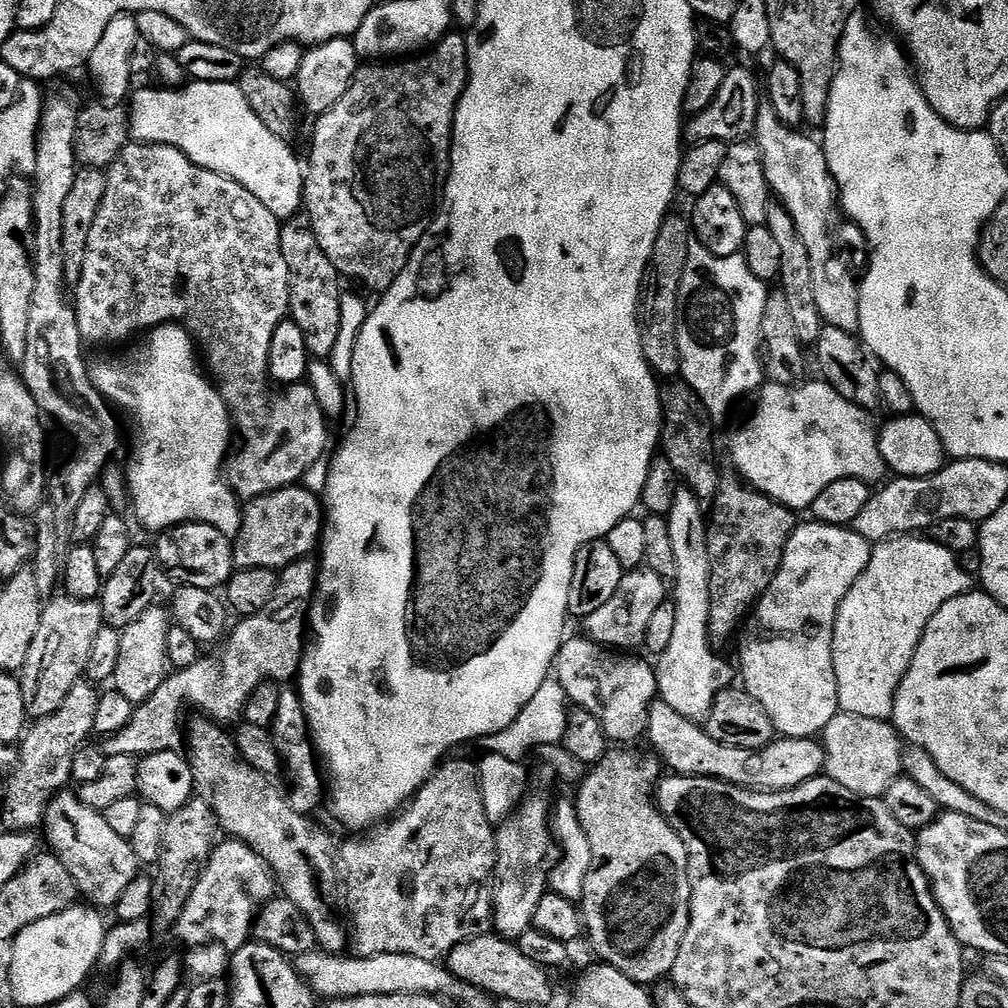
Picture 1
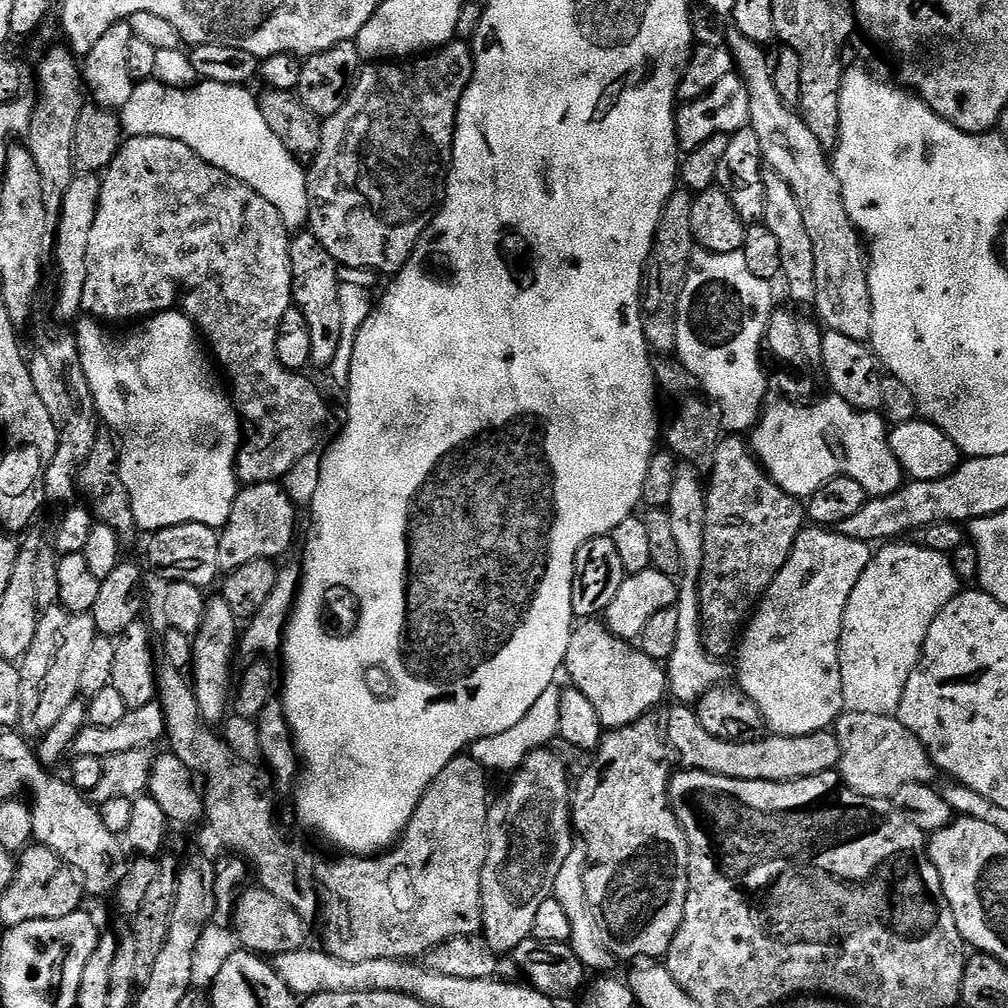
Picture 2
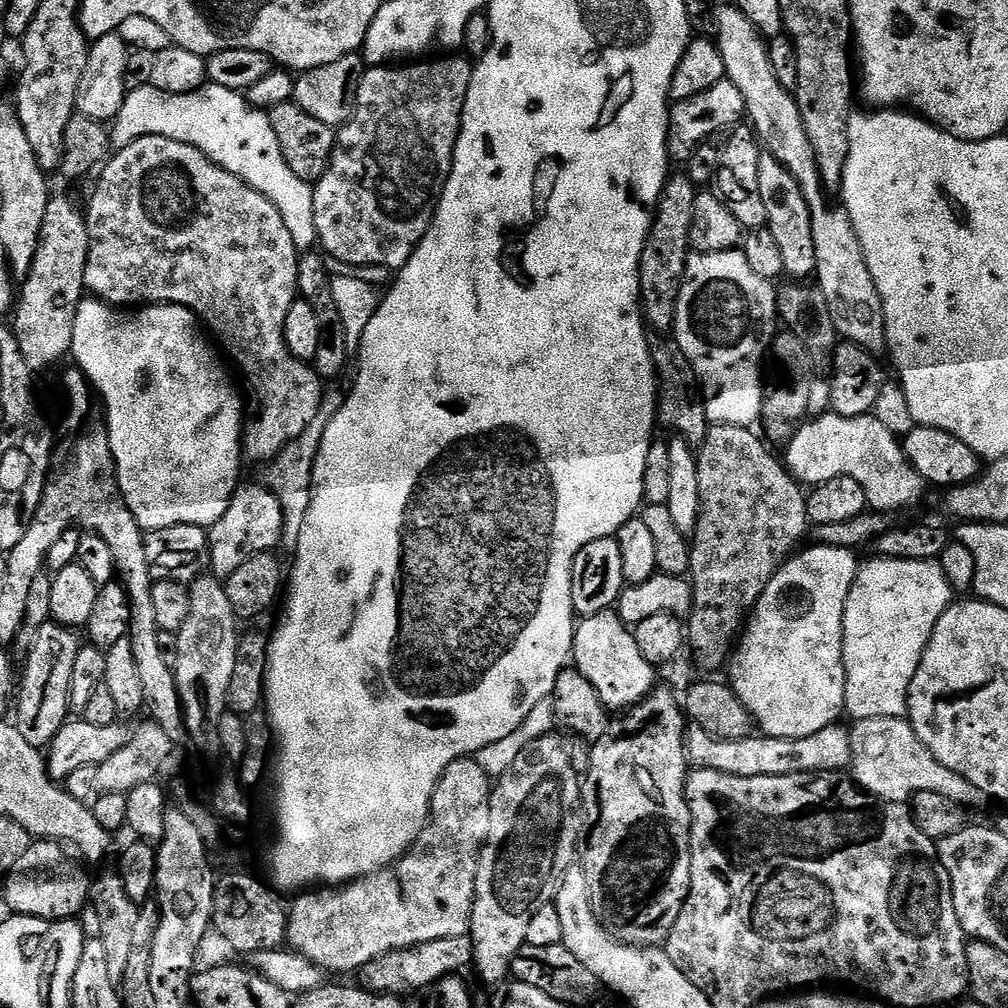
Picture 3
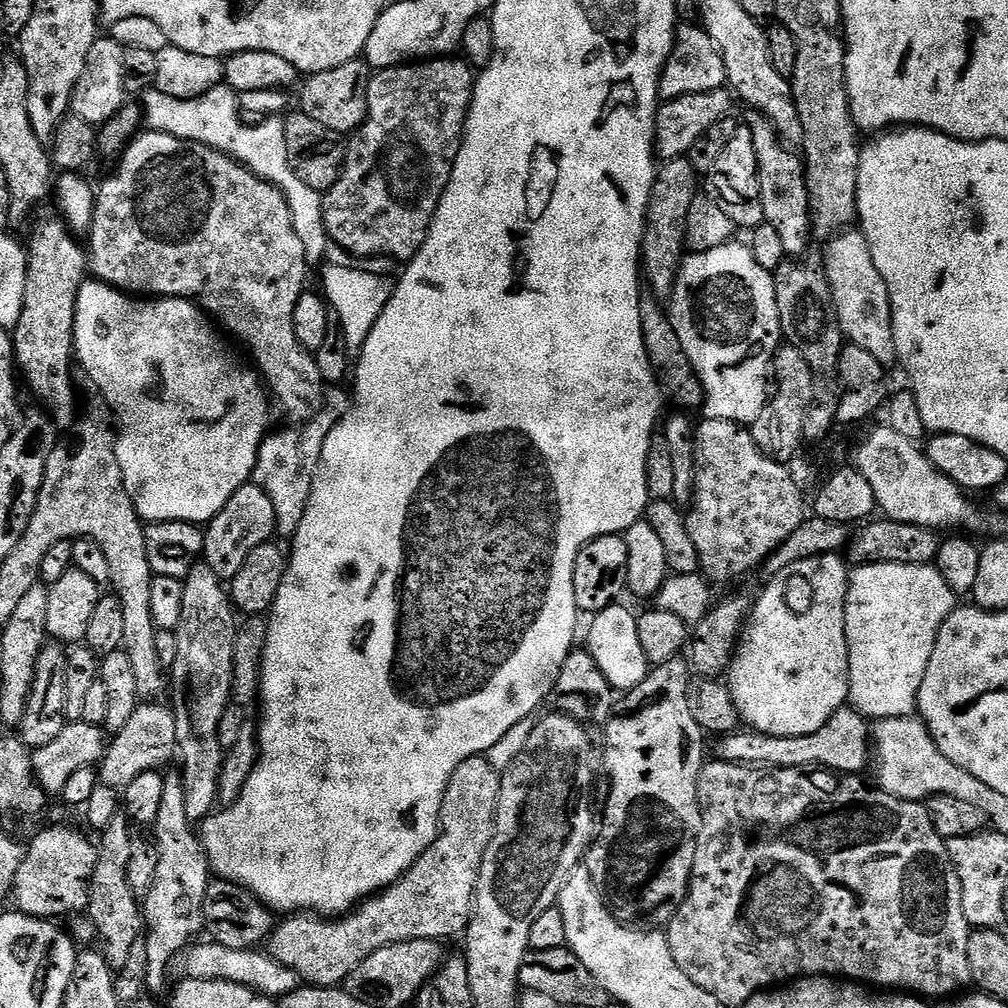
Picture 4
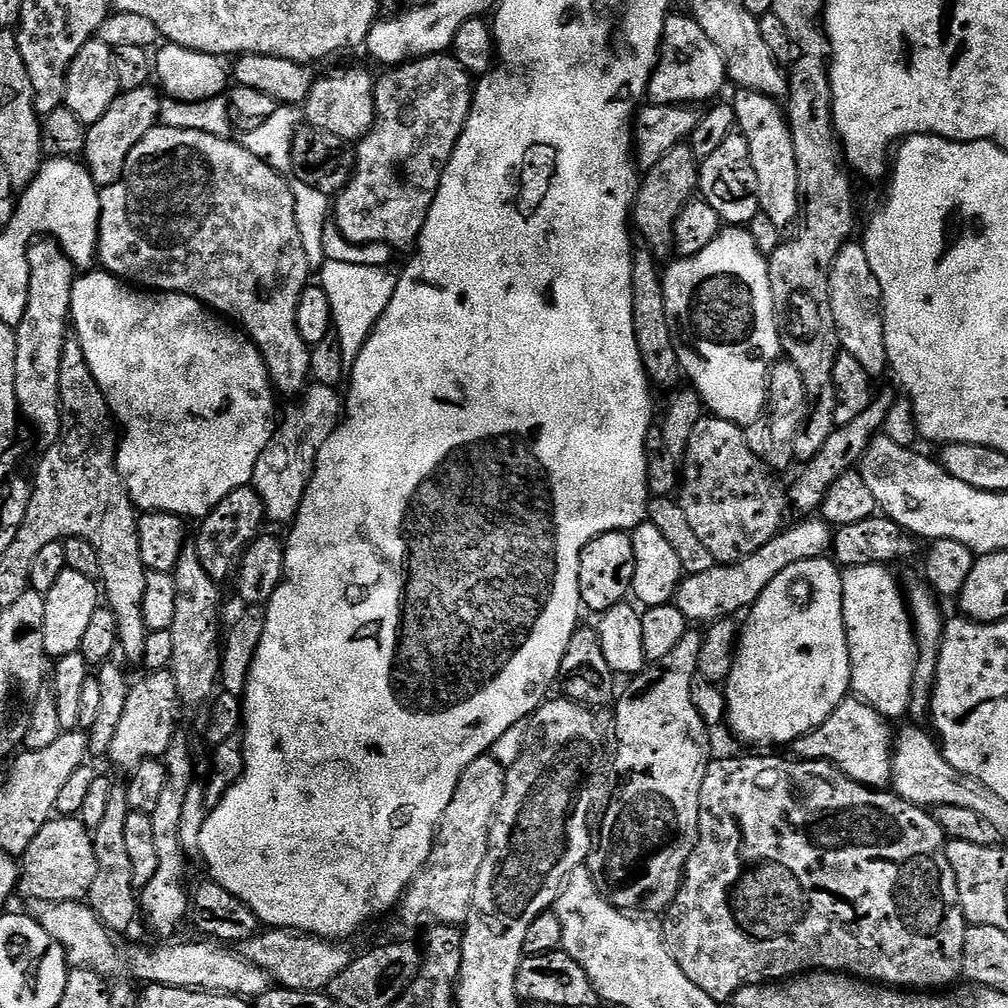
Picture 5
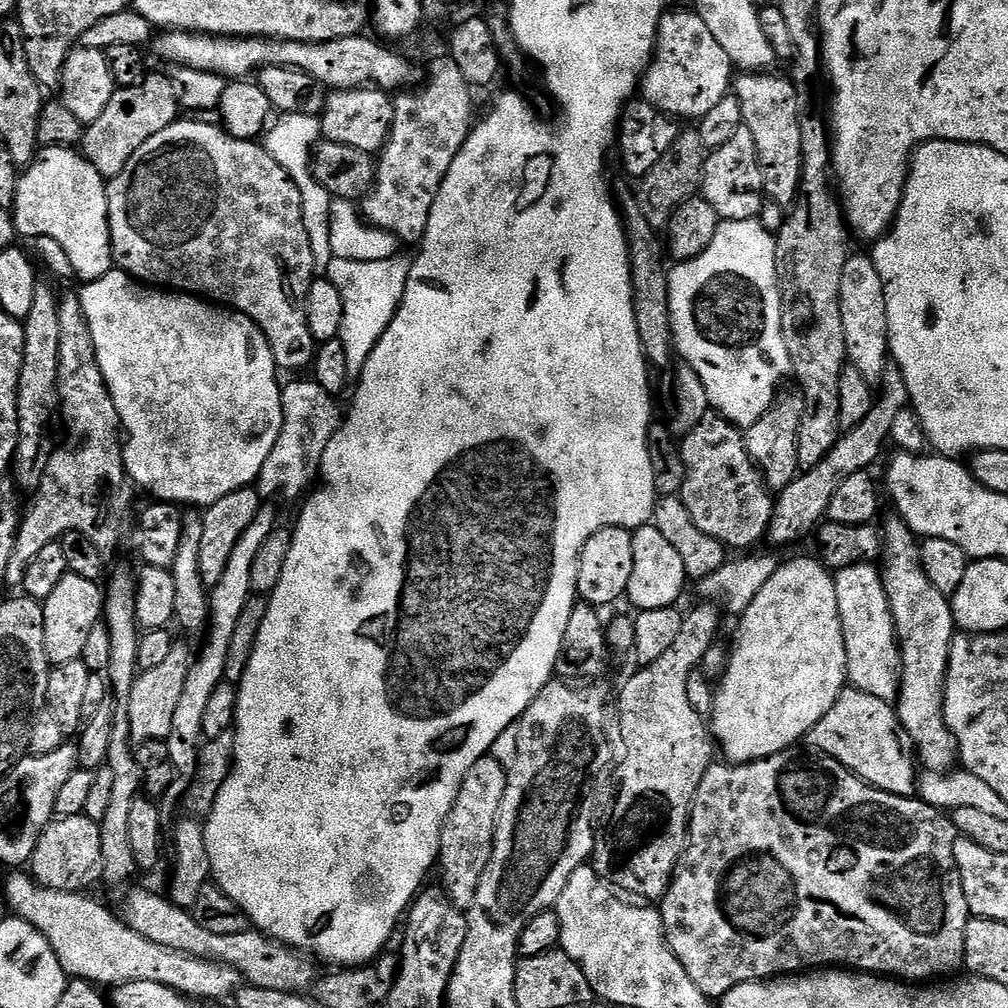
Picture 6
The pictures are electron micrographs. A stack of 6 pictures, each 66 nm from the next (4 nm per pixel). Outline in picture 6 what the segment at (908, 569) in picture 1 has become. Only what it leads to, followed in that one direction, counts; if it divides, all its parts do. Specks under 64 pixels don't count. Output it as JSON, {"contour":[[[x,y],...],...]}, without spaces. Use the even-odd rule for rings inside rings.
{"contour":[[[871,563],[855,564],[835,573],[835,578],[838,614],[846,642],[848,684],[866,694],[874,694],[874,698],[895,701],[900,694],[900,645],[896,638],[896,624],[892,620],[890,602],[886,598],[886,590],[879,571]]]}

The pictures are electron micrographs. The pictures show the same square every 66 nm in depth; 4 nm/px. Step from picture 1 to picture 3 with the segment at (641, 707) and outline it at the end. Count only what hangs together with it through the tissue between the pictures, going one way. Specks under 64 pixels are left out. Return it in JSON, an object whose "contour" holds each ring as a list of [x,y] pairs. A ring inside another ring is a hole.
{"contour":[[[616,610],[583,617],[575,625],[571,659],[576,671],[583,674],[590,686],[594,686],[598,698],[602,698],[605,708],[609,710],[632,708],[639,700],[645,700],[657,683],[657,669],[642,658],[638,642],[634,642],[633,629],[624,623]]]}

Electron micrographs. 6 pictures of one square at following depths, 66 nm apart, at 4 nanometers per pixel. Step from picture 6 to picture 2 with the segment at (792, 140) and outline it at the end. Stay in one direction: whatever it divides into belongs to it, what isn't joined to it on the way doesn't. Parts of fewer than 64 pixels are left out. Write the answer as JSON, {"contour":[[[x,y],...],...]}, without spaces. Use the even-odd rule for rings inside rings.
{"contour":[[[770,170],[764,174],[764,197],[766,206],[762,223],[770,229],[778,242],[782,281],[796,303],[813,305],[818,294],[818,266],[814,262],[814,242],[810,242],[810,234],[806,234],[806,222],[802,218],[798,198],[794,198],[794,192],[787,182]]]}

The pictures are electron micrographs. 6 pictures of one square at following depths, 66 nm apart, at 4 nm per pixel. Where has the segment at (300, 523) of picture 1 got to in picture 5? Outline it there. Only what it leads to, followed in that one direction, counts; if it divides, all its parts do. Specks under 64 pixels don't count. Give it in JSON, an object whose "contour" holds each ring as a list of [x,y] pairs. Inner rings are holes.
{"contour":[[[252,486],[239,488],[222,502],[218,502],[215,510],[208,513],[199,521],[200,533],[195,533],[194,543],[198,550],[198,558],[202,562],[202,570],[210,574],[210,578],[217,582],[224,582],[228,575],[237,571],[240,557],[244,555],[249,544],[261,535],[263,524],[266,524],[265,508],[259,493]]]}

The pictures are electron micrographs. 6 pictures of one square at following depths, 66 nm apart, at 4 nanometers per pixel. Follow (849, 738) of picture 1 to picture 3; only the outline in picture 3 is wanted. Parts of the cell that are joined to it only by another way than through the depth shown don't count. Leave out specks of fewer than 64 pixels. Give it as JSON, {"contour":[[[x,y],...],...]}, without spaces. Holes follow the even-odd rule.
{"contour":[[[866,718],[857,720],[851,725],[852,762],[851,775],[857,785],[870,796],[886,802],[902,804],[911,801],[916,792],[943,794],[950,802],[958,802],[969,810],[980,808],[986,803],[986,797],[974,782],[966,782],[962,774],[954,774],[954,770],[946,770],[930,750],[914,734],[907,719]]]}

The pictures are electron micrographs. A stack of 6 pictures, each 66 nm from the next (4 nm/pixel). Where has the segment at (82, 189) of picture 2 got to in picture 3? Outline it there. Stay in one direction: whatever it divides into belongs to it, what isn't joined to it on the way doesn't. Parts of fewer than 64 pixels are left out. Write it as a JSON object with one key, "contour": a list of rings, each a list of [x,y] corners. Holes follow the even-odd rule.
{"contour":[[[53,195],[46,206],[46,218],[42,222],[30,274],[18,288],[18,299],[14,304],[16,317],[10,321],[22,358],[34,374],[54,367],[56,360],[71,353],[74,318],[80,301],[86,296],[84,275],[89,242],[88,217],[82,204],[68,196]]]}

